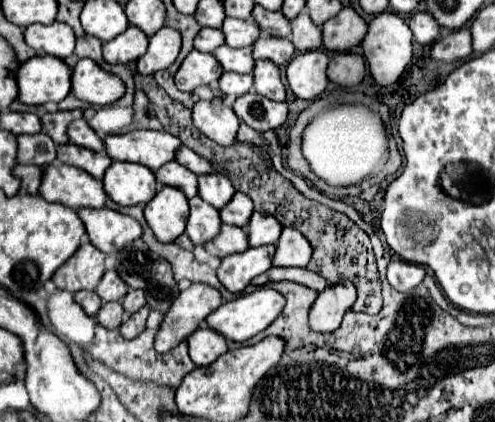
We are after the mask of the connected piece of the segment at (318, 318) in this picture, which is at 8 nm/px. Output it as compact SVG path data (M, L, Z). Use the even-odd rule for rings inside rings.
M341 281L337 285L329 285L323 293L319 293L317 301L309 313L309 327L313 331L329 333L339 329L345 311L353 307L357 299L357 289L351 281Z

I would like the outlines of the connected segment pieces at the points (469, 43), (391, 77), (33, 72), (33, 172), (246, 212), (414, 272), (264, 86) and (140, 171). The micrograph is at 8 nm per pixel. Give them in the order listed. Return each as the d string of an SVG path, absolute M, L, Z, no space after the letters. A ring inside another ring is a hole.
M463 27L461 31L449 31L443 39L437 41L439 45L433 45L431 49L431 57L439 59L439 61L457 61L463 57L469 57L473 53L473 37L471 37L471 29Z
M393 11L375 15L375 19L369 23L369 31L367 31L361 47L363 47L363 57L369 63L369 71L379 85L391 85L399 79L399 75L403 73L403 69L409 65L409 61L413 57L411 45L413 45L413 33L403 17L399 17Z
M39 55L31 57L29 61L21 63L21 69L17 71L17 85L19 85L17 97L27 105L45 105L49 101L59 103L71 91L69 73L71 67L65 61L57 61L57 57L39 57Z
M17 165L15 167L15 175L21 179L21 187L29 193L37 193L41 179L43 179L43 169L41 165Z
M237 191L233 195L233 199L229 201L229 205L225 205L219 213L221 213L223 223L245 227L249 223L249 217L253 215L253 201L249 201L249 197L245 193Z
M393 259L387 267L387 281L393 289L397 291L413 291L423 279L425 279L425 267L415 265L415 263L407 263L401 259Z
M257 61L255 63L255 91L273 101L285 101L285 85L281 83L279 67L273 61Z
M115 161L105 171L103 187L117 205L145 205L157 193L157 179L145 165Z

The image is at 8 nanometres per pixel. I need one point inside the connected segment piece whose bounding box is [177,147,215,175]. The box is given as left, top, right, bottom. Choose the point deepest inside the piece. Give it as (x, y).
(190, 159)

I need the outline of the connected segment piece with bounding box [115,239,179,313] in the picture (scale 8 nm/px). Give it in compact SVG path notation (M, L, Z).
M137 239L131 245L127 245L125 249L121 249L117 253L117 265L115 265L117 273L121 275L121 279L133 287L133 289L143 289L145 297L147 297L147 305L159 313L167 313L169 305L177 299L179 295L179 287L177 281L173 279L173 271L169 269L169 263L163 257L157 257L157 253L153 253L145 241Z

